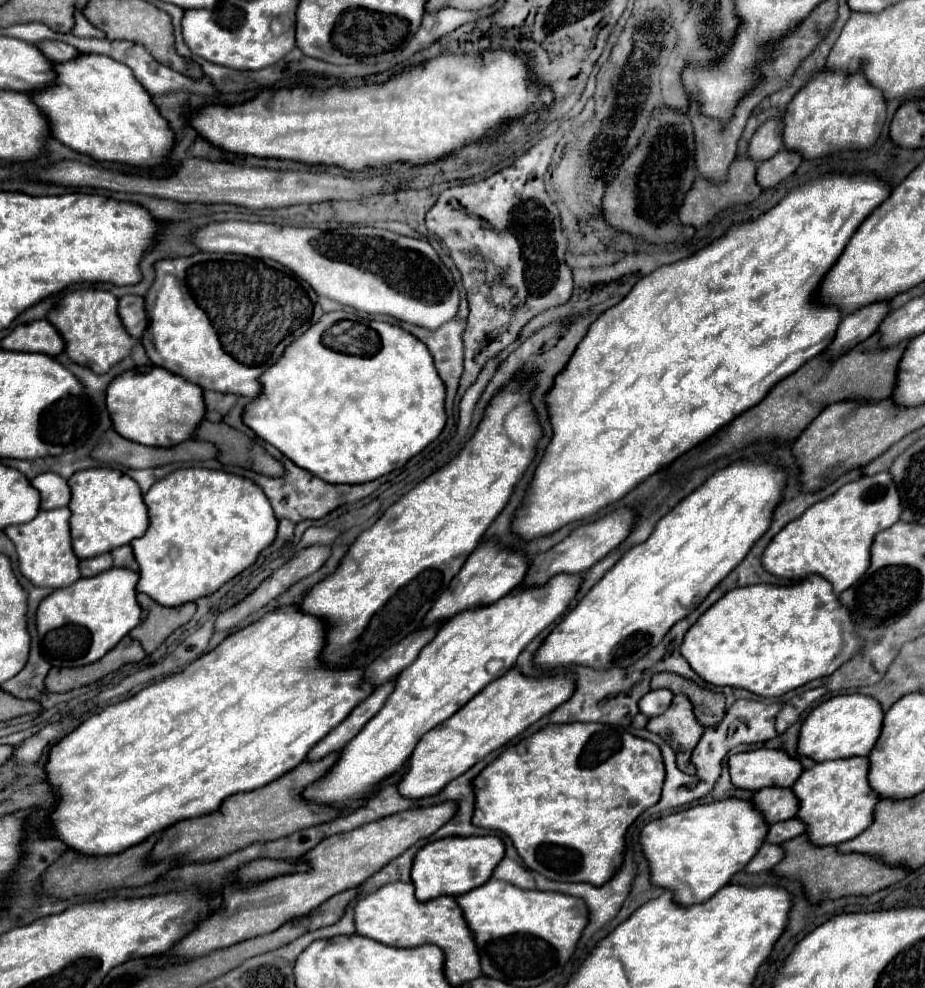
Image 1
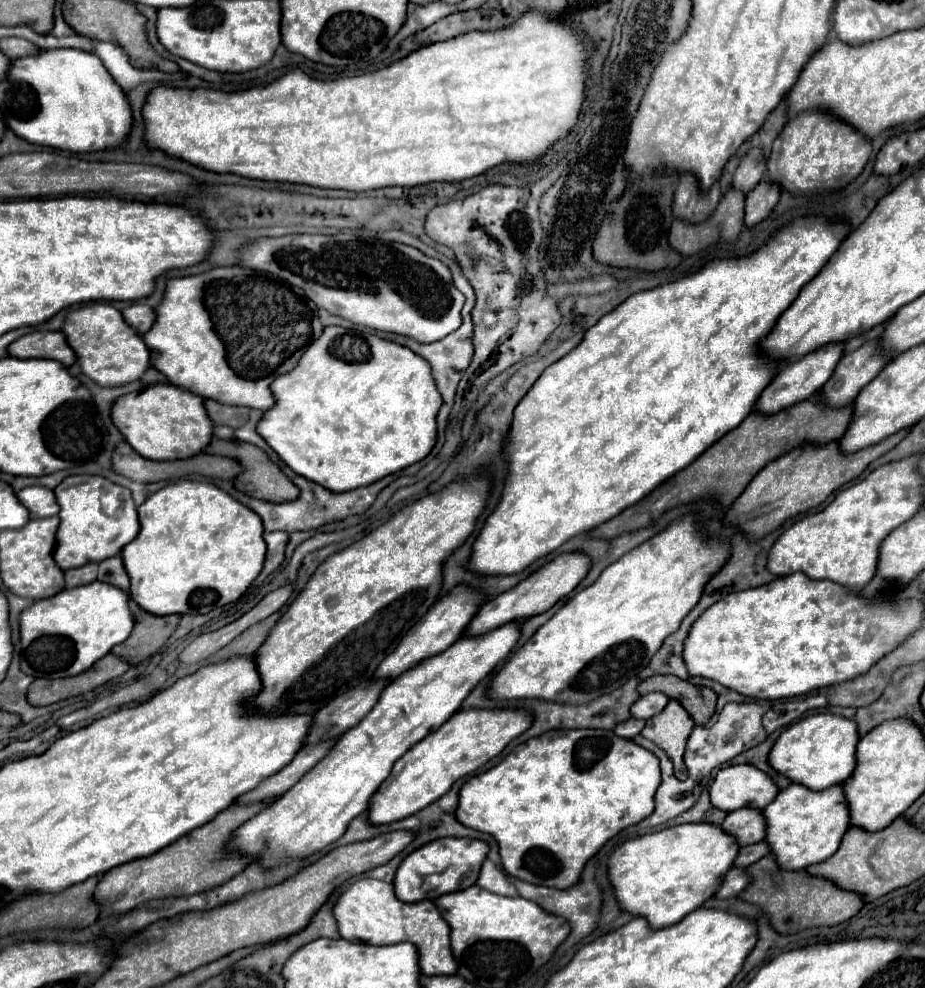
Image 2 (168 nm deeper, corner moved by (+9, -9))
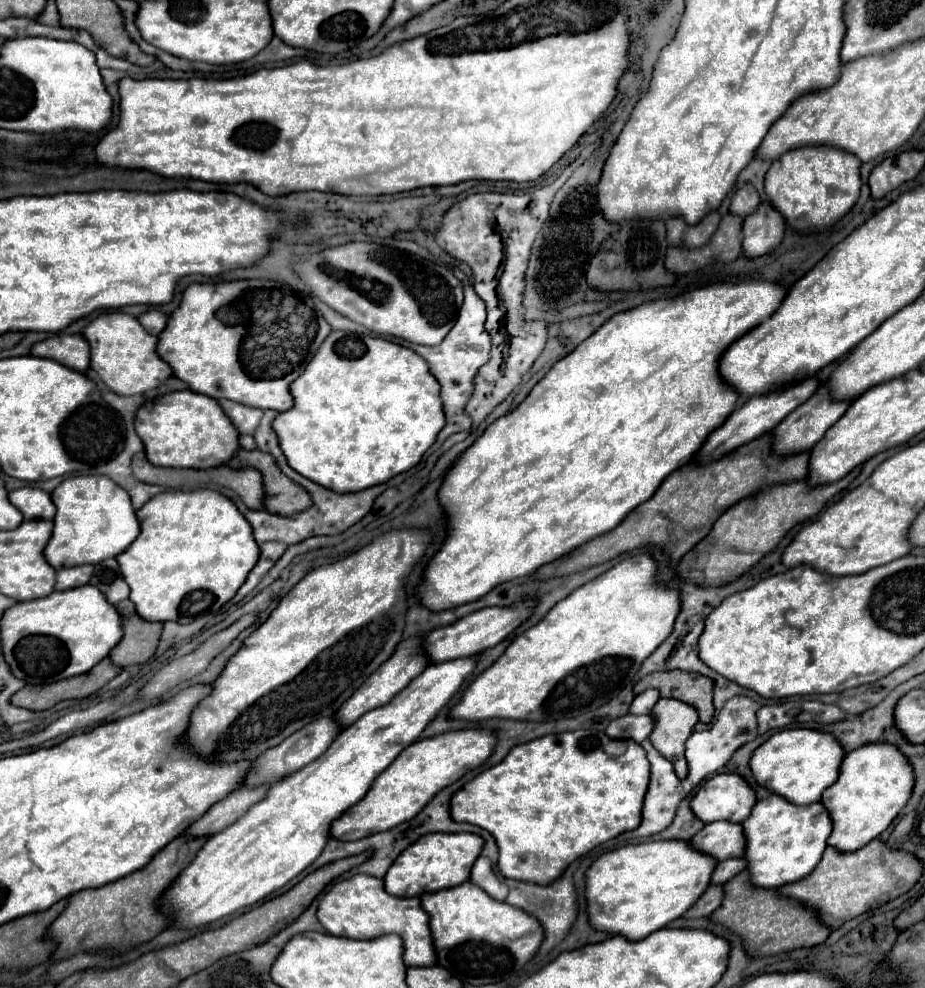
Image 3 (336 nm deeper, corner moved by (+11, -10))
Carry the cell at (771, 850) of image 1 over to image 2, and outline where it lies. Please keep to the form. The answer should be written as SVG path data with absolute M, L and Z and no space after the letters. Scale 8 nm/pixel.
M732 867L732 869L728 871L728 875L724 877L722 887L718 889L716 897L720 897L720 899L736 897L736 895L740 895L740 893L744 891L744 887L748 887L748 885L750 885L750 875L746 873L746 869L742 869L742 867Z

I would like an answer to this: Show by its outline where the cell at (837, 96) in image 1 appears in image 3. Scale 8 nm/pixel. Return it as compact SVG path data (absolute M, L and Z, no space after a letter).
M806 146L790 150L772 162L764 192L770 206L778 210L792 230L822 230L834 226L846 216L860 196L860 162L854 154L848 154L830 146Z

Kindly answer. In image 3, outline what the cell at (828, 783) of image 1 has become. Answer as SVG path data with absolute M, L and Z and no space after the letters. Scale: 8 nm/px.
M772 794L756 802L742 828L746 838L744 860L750 874L750 884L754 888L780 888L800 880L802 876L808 876L816 868L822 852L826 850L826 840L832 832L832 820L820 802L810 806L794 806Z

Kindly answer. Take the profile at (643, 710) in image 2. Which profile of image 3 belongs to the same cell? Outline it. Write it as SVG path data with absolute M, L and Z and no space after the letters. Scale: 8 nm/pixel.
M650 688L650 690L644 690L642 694L638 694L630 706L630 712L632 714L650 714L654 704L660 700L660 692Z

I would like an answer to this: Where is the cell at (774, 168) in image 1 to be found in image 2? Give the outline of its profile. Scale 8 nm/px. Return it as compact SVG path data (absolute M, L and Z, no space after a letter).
M760 181L752 191L746 193L746 225L756 225L778 203L780 185L774 181Z

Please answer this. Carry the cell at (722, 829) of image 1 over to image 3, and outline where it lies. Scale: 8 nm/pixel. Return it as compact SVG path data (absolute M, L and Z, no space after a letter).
M678 840L630 844L602 854L586 872L588 922L594 930L642 940L680 918L702 896L714 866L714 860L690 852Z

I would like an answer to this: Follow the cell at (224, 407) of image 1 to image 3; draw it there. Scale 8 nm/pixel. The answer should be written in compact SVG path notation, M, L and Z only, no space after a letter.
M218 400L220 406L226 410L226 414L230 416L230 420L234 422L234 426L238 428L240 434L252 434L262 418L262 410L258 408L250 408L232 400Z

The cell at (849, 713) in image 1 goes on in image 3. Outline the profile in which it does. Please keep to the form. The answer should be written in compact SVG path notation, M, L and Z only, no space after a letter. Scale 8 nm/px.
M792 728L772 734L762 746L758 746L750 758L750 770L756 784L792 804L806 806L818 802L822 792L836 782L842 758L844 756L838 752L838 744L834 744L830 736L808 728Z

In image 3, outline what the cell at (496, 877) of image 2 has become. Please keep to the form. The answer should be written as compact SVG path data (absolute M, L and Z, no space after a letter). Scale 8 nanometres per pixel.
M478 856L478 860L474 862L472 872L470 872L470 880L476 886L480 886L482 890L486 890L498 902L504 902L508 896L508 886L494 874L492 862L484 856Z

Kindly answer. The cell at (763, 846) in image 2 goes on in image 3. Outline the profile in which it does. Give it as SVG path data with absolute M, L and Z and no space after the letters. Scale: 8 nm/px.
M740 858L740 860L726 860L722 864L716 864L710 884L726 884L730 878L734 878L738 872L742 872L744 866L746 866L744 858Z

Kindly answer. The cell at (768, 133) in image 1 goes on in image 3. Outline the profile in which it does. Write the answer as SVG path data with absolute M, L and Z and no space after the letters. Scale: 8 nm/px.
M746 184L744 188L738 188L738 192L734 194L732 204L730 204L730 212L744 218L744 216L754 214L758 210L758 206L760 206L758 192L754 190L752 184Z

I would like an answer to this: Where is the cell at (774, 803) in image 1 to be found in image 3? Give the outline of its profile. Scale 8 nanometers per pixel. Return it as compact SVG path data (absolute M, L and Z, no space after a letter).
M712 822L706 824L688 842L694 850L712 856L716 862L744 856L744 832L740 824Z

